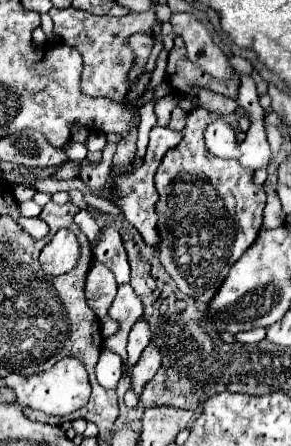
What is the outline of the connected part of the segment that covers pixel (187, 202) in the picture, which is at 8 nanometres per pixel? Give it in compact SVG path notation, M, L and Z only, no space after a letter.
M194 107L186 115L186 127L182 129L182 141L164 155L158 171L156 171L156 191L160 195L156 203L158 213L158 259L164 265L166 273L174 279L176 287L188 297L208 305L218 291L218 285L226 279L230 267L240 259L240 255L254 243L258 231L262 227L262 211L266 205L266 193L260 185L254 185L252 175L254 169L242 169L235 159L220 159L204 147L204 129L214 119L208 109Z

